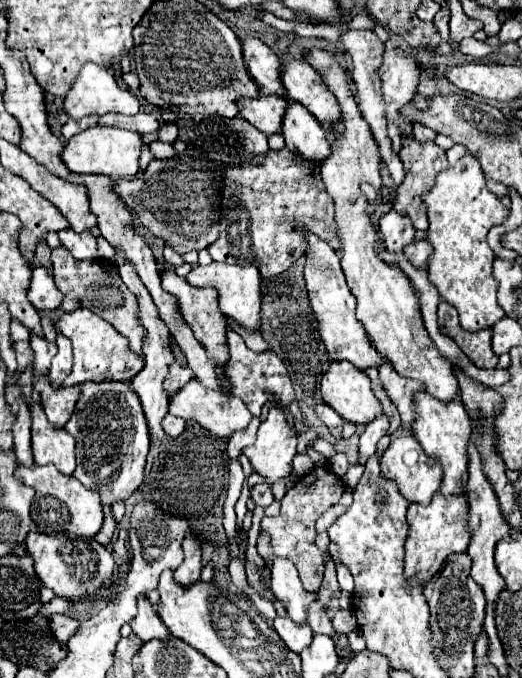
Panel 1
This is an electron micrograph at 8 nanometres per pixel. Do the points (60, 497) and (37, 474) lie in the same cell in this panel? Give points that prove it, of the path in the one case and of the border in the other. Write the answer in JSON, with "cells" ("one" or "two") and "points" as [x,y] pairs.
{"cells":"one","points":[[55,491]]}

